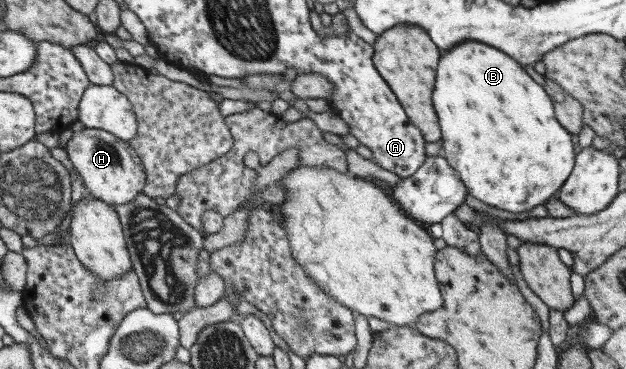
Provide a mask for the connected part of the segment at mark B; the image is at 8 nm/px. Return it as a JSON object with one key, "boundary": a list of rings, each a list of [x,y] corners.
{"boundary":[[[463,42],[456,44],[450,48],[451,52],[447,51],[438,62],[438,69],[436,72],[436,81],[434,84],[432,103],[438,116],[438,123],[442,134],[443,140],[442,155],[446,158],[447,162],[457,171],[459,178],[466,184],[467,190],[471,196],[475,196],[489,206],[507,210],[507,212],[525,212],[529,211],[539,204],[547,202],[549,199],[554,198],[555,192],[563,183],[569,178],[571,171],[574,167],[576,159],[575,144],[573,144],[573,136],[567,132],[563,125],[555,118],[554,104],[551,97],[546,93],[544,86],[531,78],[531,76],[523,69],[514,58],[507,56],[504,52],[481,42]]]}

